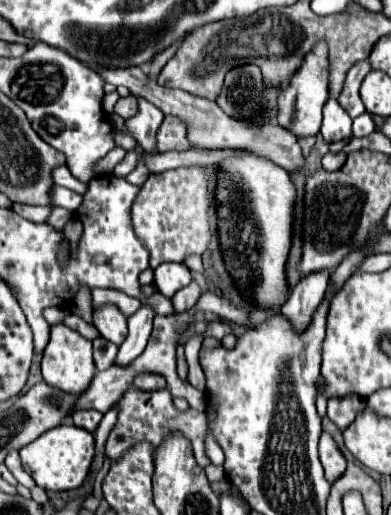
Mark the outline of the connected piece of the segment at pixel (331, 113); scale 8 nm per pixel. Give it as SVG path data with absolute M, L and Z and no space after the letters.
M329 96L323 106L321 134L327 142L339 142L351 138L351 118L333 96Z

